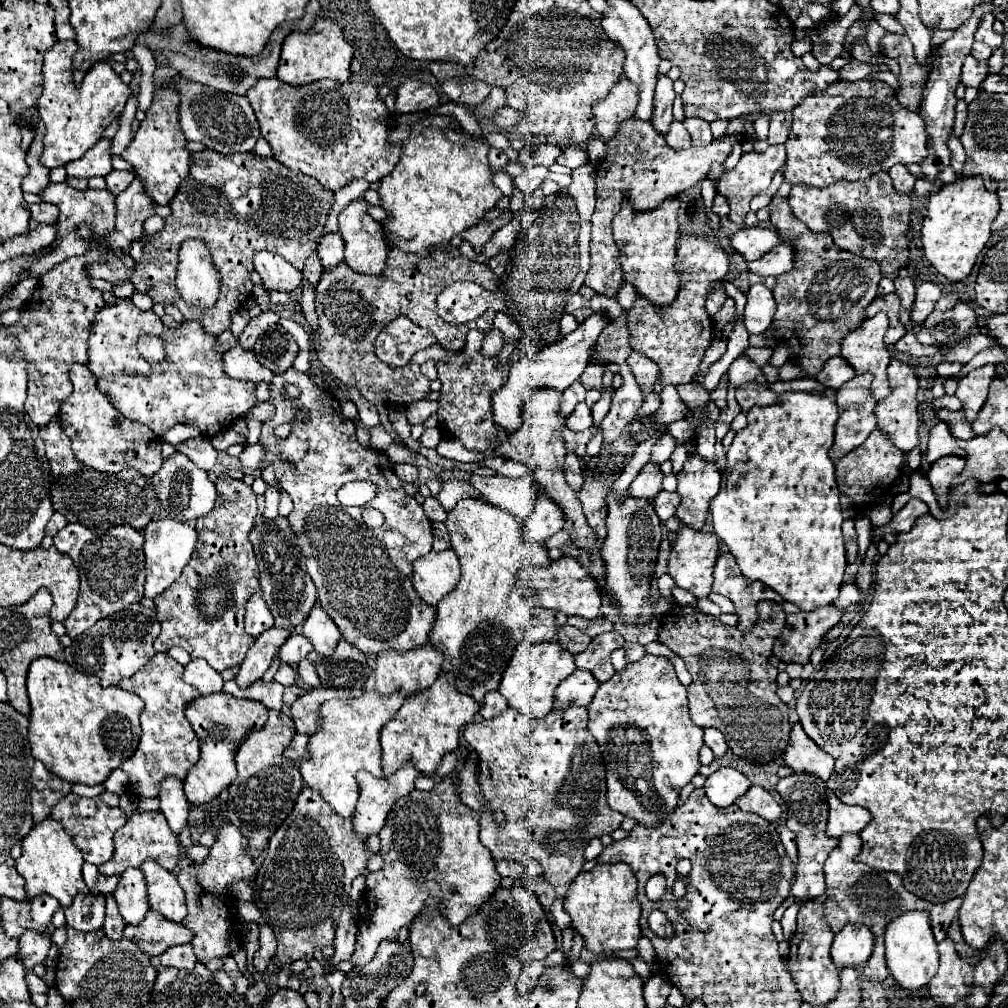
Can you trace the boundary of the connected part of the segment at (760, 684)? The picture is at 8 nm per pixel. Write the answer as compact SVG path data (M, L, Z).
M760 600L756 608L756 634L748 636L734 626L724 626L714 620L716 616L708 616L698 608L672 606L662 616L656 640L678 654L692 674L688 700L694 724L700 728L714 726L722 730L736 756L764 764L784 752L790 736L788 706L776 694L779 670L768 662L772 644L784 628L786 614L782 606L768 600Z

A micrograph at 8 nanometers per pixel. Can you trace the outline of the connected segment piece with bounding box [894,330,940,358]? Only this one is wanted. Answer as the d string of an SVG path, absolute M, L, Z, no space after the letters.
M908 330L908 334L894 344L894 350L896 352L904 352L904 354L910 354L910 356L916 356L916 358L922 358L922 356L934 356L940 346L922 346L918 340L916 340L916 334L912 330Z

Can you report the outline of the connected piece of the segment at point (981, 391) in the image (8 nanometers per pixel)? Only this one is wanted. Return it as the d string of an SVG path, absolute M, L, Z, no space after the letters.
M986 364L958 380L956 396L962 402L962 410L964 410L968 422L976 420L980 408L984 406L984 402L988 398L988 386L994 378L996 378L994 364Z

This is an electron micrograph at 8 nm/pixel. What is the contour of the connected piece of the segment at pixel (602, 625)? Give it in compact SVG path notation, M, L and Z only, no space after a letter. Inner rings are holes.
M570 616L570 618L568 618L568 624L576 626L576 628L582 630L582 632L586 632L590 638L600 636L600 634L604 634L604 632L610 632L610 630L614 628L612 622L606 620L606 618L598 618L598 620L580 620L578 616Z

